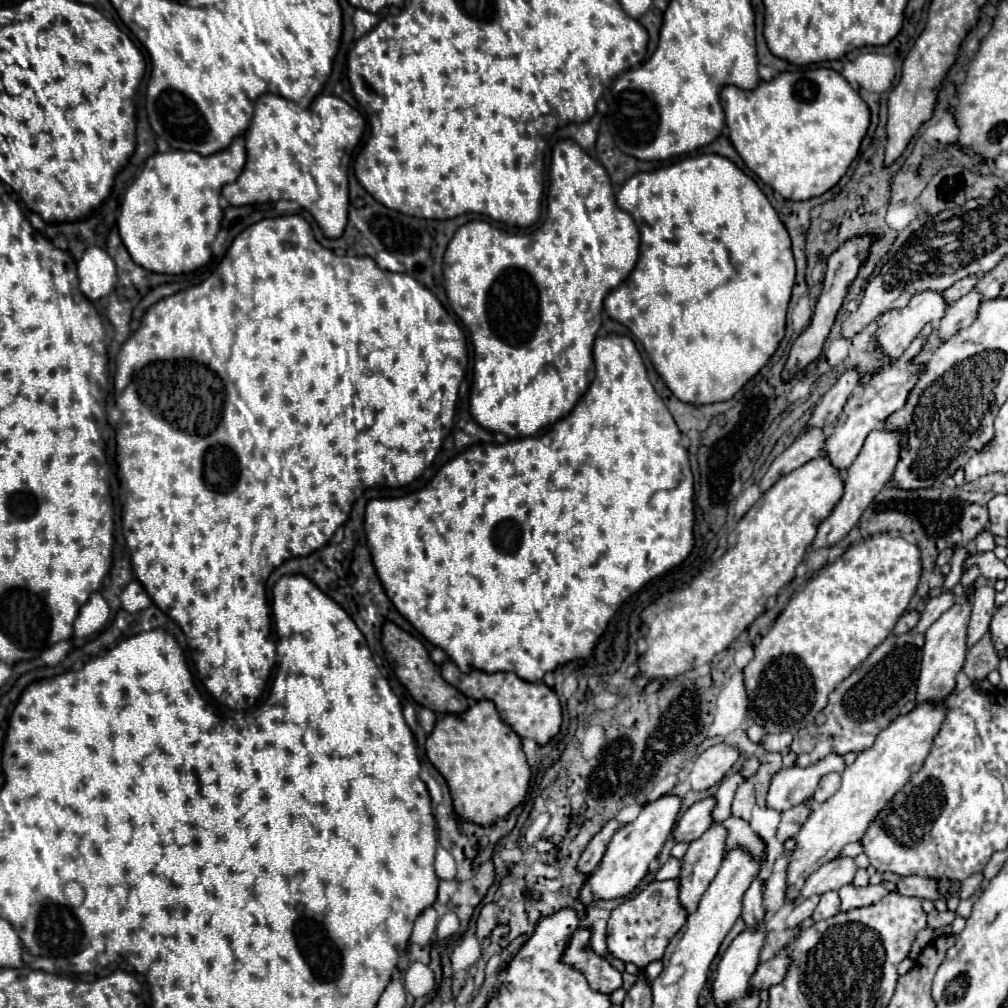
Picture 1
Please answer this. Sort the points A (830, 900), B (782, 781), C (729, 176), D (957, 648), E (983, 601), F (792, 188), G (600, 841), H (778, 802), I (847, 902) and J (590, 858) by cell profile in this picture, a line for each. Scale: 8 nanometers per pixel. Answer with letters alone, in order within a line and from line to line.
A
B H
C
D
E
F
G J
I

